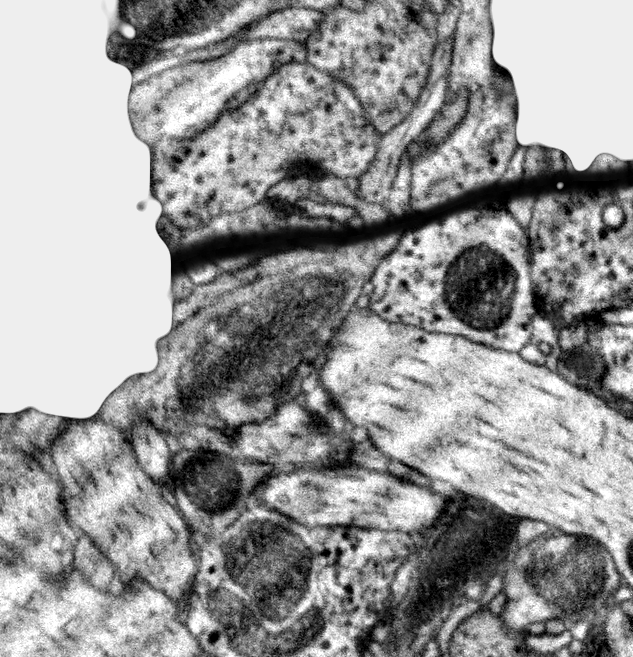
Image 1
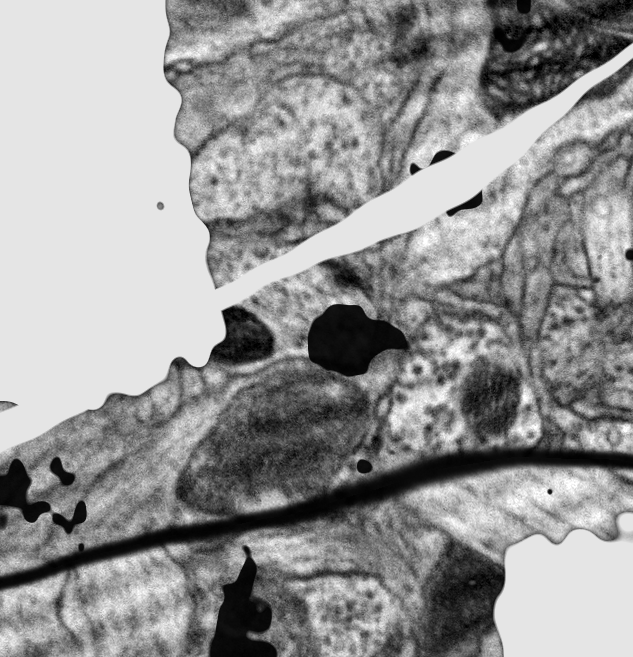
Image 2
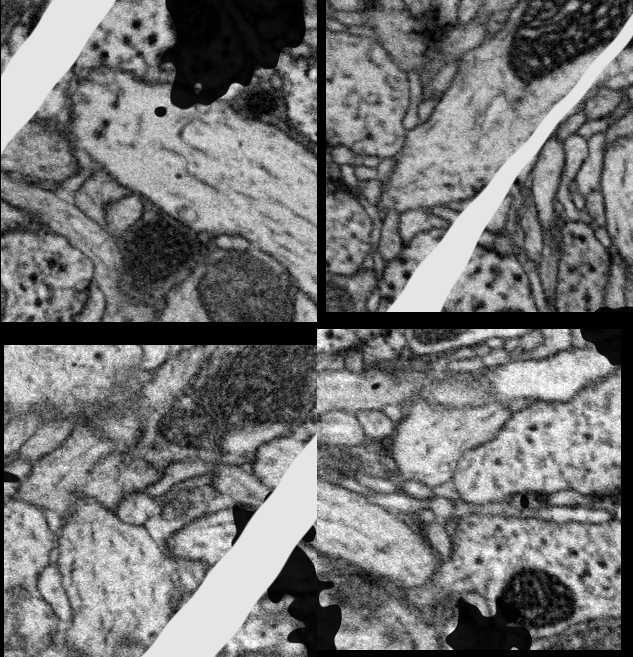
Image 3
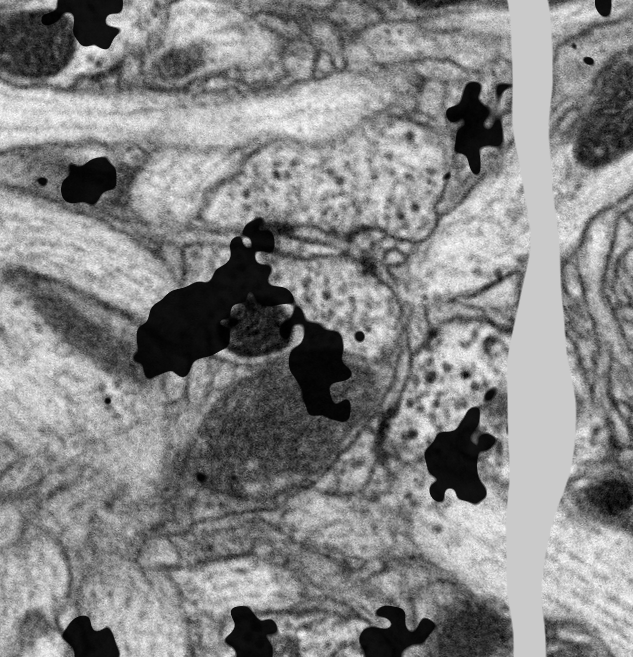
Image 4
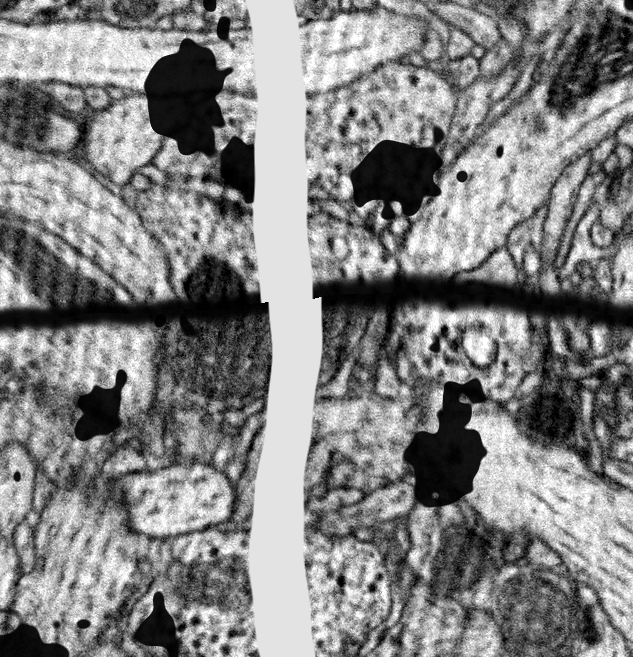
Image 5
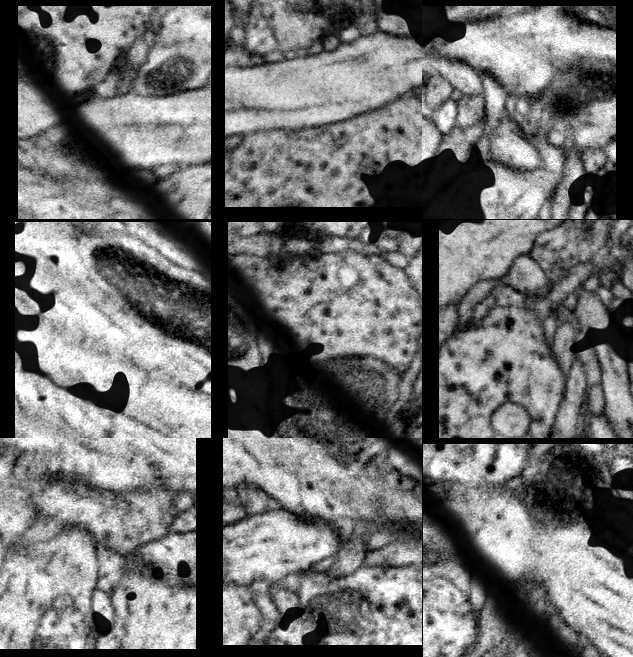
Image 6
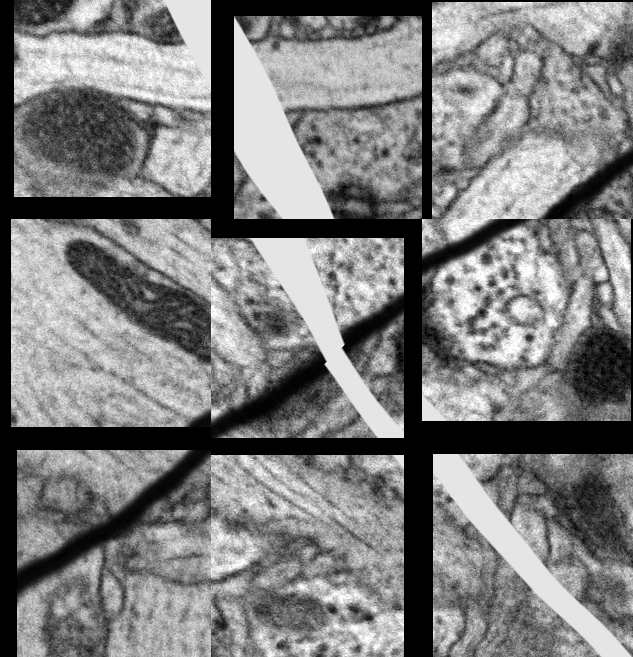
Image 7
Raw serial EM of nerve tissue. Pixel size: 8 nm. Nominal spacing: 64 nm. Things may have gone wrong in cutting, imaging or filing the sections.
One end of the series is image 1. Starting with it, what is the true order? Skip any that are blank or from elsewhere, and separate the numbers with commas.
1, 2, 3, 4, 5, 6, 7

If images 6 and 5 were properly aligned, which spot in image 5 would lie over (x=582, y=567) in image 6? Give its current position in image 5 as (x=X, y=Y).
(x=568, y=495)

